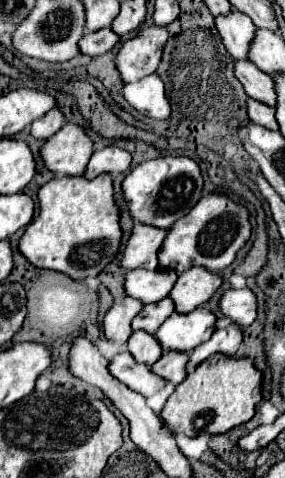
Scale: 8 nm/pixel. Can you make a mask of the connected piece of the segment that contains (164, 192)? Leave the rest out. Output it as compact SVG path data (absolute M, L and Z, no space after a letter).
M159 157L145 161L129 171L121 183L121 197L127 201L127 211L135 223L171 229L171 225L185 217L201 199L203 177L199 165L189 157Z

